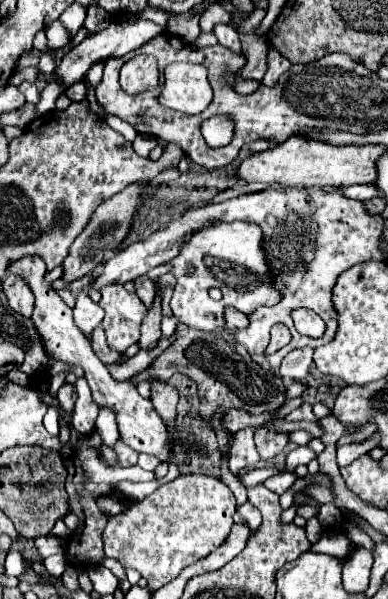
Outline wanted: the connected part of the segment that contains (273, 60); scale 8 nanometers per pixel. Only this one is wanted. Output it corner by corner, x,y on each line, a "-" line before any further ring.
270,46
270,54
268,54
268,70
266,70
266,76
262,78
262,84
266,80
266,86
274,86
276,80
280,78
280,74
284,74
290,66
290,60
284,58
282,54
278,54
278,50
272,50

